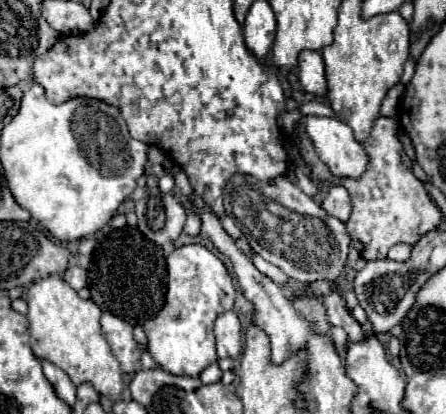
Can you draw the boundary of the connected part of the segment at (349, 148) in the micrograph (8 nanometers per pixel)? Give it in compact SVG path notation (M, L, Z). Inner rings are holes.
M303 115L301 123L313 141L317 155L333 175L359 177L365 171L365 151L361 143L353 139L349 125L335 117L317 115Z

